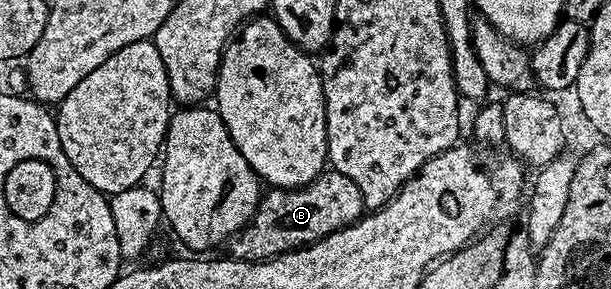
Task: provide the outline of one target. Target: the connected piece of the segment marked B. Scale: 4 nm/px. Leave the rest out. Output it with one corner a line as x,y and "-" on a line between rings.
328,168
313,183
300,189
268,188
259,198
253,219
246,229
227,242
226,252
236,261
269,261
294,249
303,249
315,241
325,239
364,216
365,206
357,183
349,175
341,175

